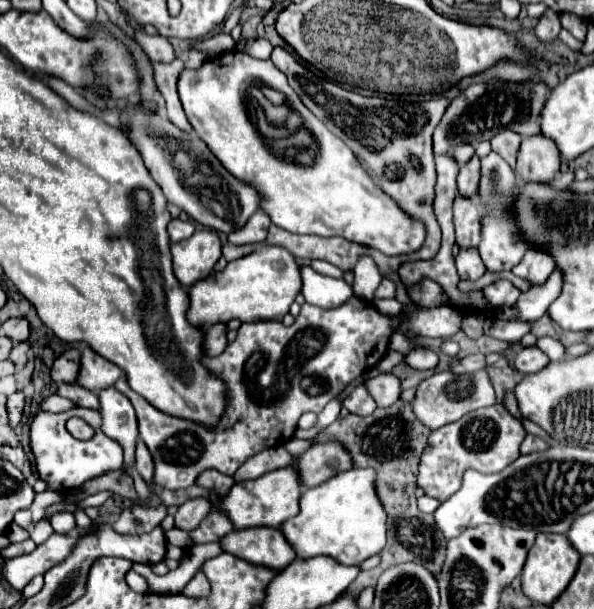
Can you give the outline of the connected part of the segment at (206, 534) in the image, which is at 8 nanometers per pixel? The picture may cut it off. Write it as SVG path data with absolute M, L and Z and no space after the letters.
M212 506L208 516L198 524L196 530L190 532L192 540L196 544L206 544L206 542L216 542L224 538L228 532L232 532L232 522L228 520L226 512L220 510L220 506Z

